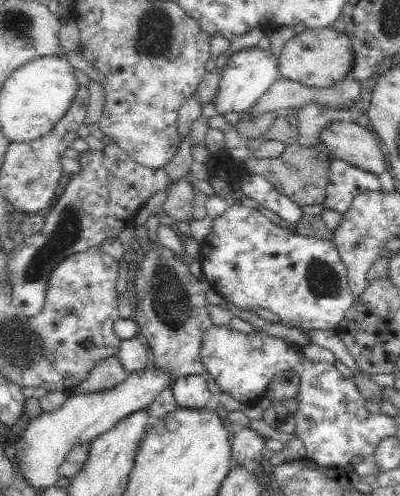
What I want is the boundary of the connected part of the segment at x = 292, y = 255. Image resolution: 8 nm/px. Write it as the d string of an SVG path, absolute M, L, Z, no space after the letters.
M243 172L238 175L238 179L235 177L234 182L239 184L246 197L257 201L257 205L289 222L289 227L276 225L258 208L249 209L245 205L231 202L225 214L215 219L213 229L200 245L199 261L211 288L243 311L256 313L258 308L269 309L292 327L335 330L355 299L349 286L346 265L341 260L338 248L329 237L315 238L299 234L296 224L302 219L303 207L296 205L290 197L279 193L267 179Z

